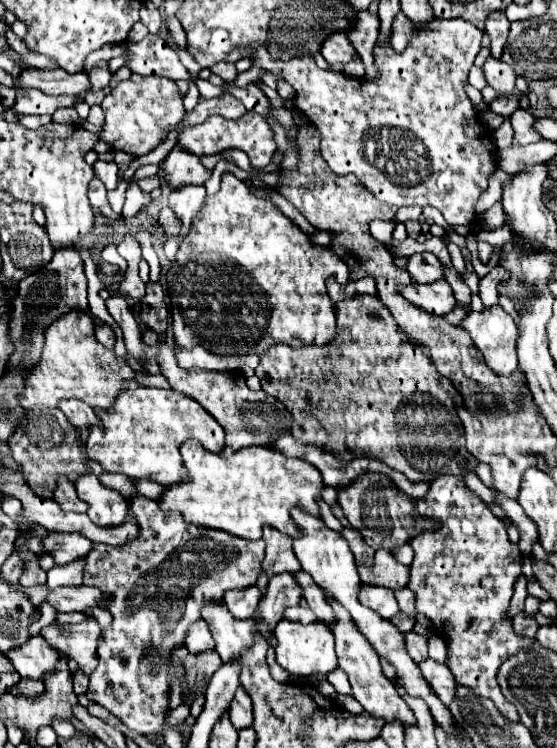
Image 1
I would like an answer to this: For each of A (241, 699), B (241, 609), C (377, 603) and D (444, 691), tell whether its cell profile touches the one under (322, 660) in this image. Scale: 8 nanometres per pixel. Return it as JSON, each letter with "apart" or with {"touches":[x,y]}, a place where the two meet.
{"A":"apart","B":"apart","C":"apart","D":"apart"}

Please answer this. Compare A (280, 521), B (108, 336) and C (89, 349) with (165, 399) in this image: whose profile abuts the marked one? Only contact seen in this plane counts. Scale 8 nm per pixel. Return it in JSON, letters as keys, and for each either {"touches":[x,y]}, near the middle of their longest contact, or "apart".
{"A":{"touches":[183,460]},"B":"apart","C":{"touches":[113,402]}}

